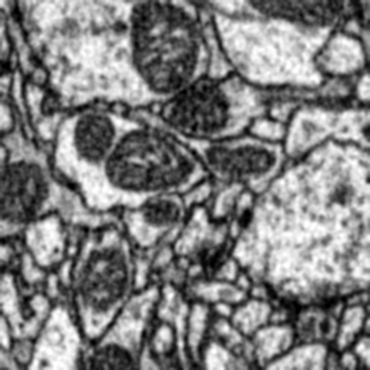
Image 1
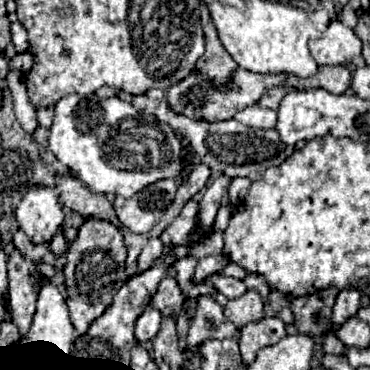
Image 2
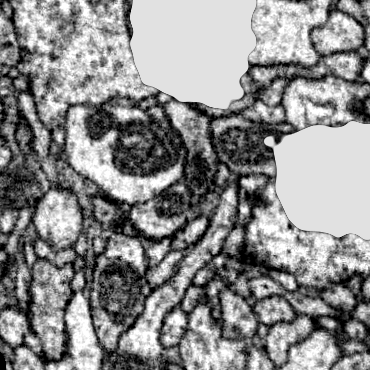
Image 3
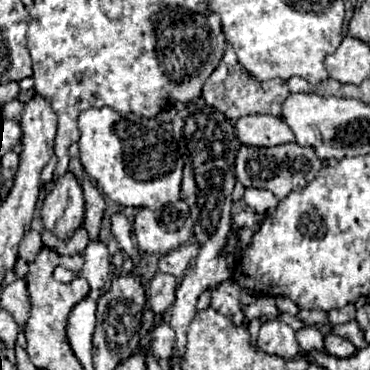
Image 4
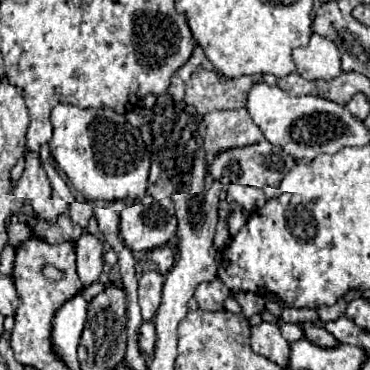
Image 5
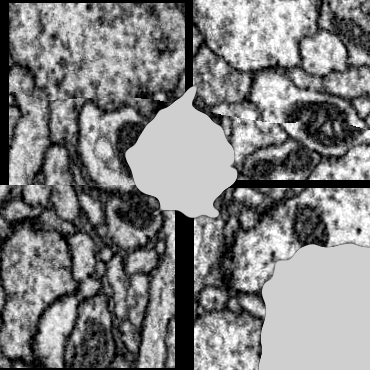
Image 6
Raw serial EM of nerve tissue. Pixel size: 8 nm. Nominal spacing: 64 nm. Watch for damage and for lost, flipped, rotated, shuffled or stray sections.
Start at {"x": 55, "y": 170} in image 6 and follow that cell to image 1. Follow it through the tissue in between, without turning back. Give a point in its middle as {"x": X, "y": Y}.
{"x": 46, "y": 238}

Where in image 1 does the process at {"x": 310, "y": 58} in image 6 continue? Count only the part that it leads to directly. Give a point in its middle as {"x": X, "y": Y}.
{"x": 345, "y": 57}

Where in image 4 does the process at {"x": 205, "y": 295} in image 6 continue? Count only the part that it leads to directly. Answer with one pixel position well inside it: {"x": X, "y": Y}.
{"x": 225, "y": 298}

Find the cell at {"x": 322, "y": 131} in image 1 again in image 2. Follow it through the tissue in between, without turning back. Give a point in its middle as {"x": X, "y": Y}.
{"x": 302, "y": 115}

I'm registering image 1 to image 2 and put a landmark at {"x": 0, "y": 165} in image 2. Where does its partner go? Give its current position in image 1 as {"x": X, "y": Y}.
{"x": 5, "y": 182}

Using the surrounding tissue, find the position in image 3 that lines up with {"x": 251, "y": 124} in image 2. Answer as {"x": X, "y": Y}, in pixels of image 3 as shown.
{"x": 263, "y": 119}

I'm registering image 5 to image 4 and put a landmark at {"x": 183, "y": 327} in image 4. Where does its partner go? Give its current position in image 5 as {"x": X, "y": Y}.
{"x": 171, "y": 324}

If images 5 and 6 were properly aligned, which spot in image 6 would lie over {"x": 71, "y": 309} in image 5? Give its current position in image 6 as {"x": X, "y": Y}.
{"x": 59, "y": 307}

